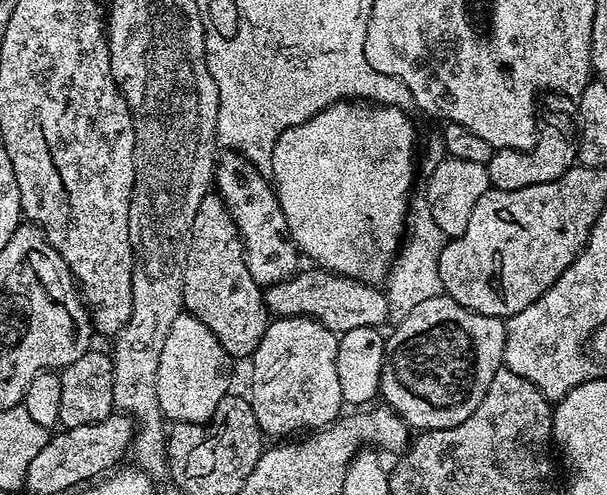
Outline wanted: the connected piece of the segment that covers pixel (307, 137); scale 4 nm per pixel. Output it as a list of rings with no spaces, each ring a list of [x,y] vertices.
[[[341,100],[278,136],[270,167],[276,199],[286,216],[288,234],[297,251],[319,269],[369,284],[380,284],[387,279],[406,234],[412,177],[416,170],[418,174],[416,126],[408,113],[399,106]]]

